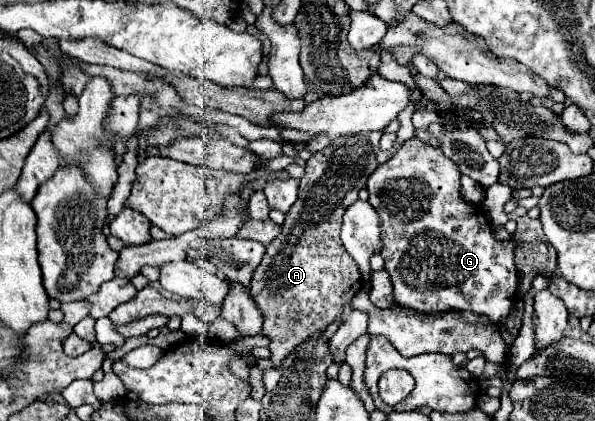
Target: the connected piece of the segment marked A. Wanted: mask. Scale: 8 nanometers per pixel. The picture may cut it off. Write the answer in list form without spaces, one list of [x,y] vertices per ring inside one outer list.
[[[368,134],[334,138],[324,150],[316,152],[306,162],[306,174],[300,182],[300,196],[296,202],[300,204],[300,210],[290,210],[286,214],[280,236],[266,246],[266,254],[250,282],[250,296],[260,308],[264,318],[262,334],[270,340],[268,348],[270,348],[272,368],[280,368],[284,364],[284,358],[300,342],[304,342],[306,336],[322,332],[342,312],[344,304],[348,304],[354,298],[354,294],[362,288],[362,276],[358,272],[358,264],[352,260],[352,256],[346,252],[346,248],[340,242],[340,226],[344,210],[354,200],[358,200],[358,192],[366,186],[366,180],[376,166],[378,162],[368,142]]]

